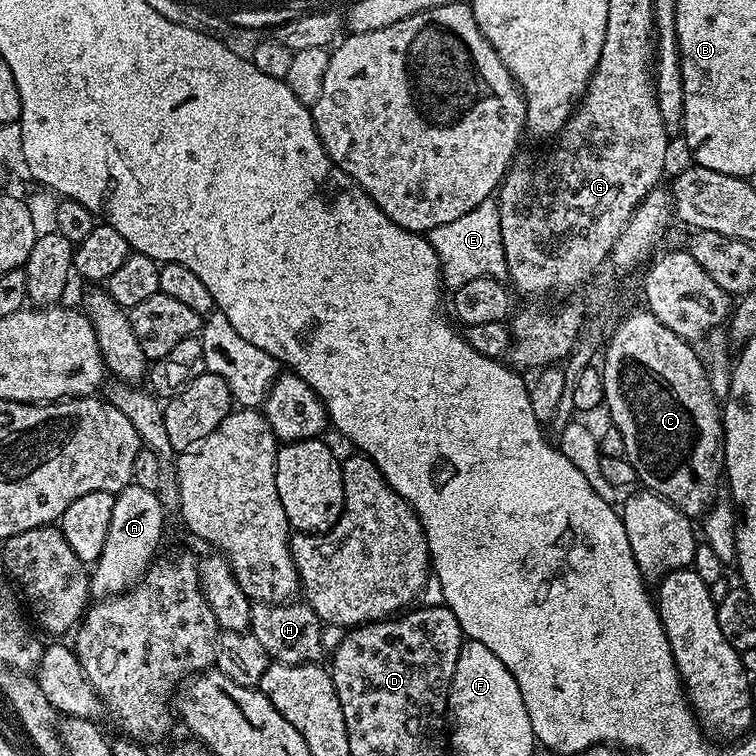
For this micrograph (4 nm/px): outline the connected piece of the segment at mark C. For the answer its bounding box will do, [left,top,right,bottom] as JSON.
[602,310,726,518]

